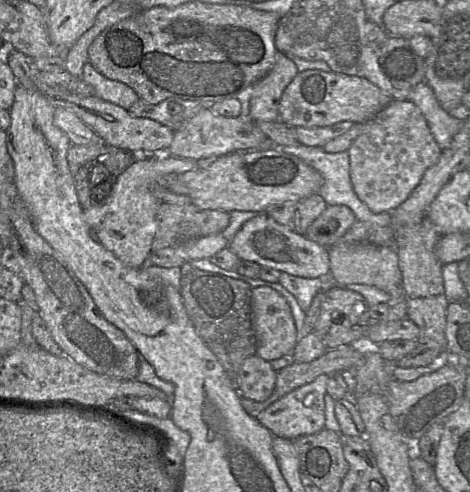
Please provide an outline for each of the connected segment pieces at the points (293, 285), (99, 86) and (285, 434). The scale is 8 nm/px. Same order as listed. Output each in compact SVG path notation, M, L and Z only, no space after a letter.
M281 272L279 281L296 298L301 309L306 313L311 305L313 298L323 291L331 281L330 274L327 277L303 278L292 276L286 272Z
M89 61L83 67L82 79L94 88L97 97L126 110L140 99L132 88L104 76Z
M321 374L312 382L300 386L281 397L265 410L257 420L275 437L295 440L300 436L311 435L324 429L325 412L324 396L327 393L327 383L330 375Z

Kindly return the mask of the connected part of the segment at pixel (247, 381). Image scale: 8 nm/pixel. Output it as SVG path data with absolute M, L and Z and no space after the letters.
M252 355L246 358L239 369L239 393L247 399L263 402L273 392L277 371L270 362Z

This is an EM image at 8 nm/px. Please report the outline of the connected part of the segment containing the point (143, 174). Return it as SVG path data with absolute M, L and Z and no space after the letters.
M168 154L141 156L133 160L117 178L109 201L100 207L84 209L84 220L97 240L118 259L131 268L145 267L155 237L156 215L161 203L152 193L152 183L169 174L183 174L199 167L199 163L209 163L213 159L192 160Z

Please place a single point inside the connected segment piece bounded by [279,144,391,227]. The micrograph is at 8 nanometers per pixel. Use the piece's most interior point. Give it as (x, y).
(337, 189)

